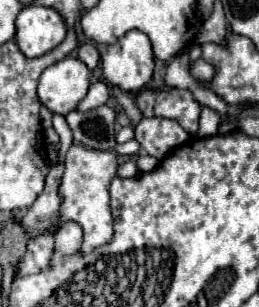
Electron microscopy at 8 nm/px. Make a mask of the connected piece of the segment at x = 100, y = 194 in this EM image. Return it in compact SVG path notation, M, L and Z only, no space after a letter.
M72 144L66 152L66 170L62 176L62 186L60 186L60 196L62 196L60 220L62 224L74 220L82 226L84 230L82 252L84 254L112 240L112 216L110 216L108 188L110 188L112 178L116 176L116 168L118 168L118 158L112 152L100 152L100 150L84 148L78 144Z

